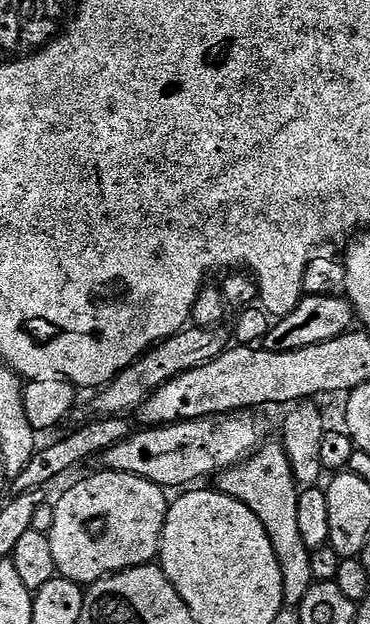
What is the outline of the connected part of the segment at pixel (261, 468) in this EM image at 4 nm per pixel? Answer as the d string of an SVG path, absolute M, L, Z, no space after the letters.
M281 444L268 445L259 448L253 457L249 457L242 464L233 465L231 469L217 474L216 488L219 493L244 503L244 507L248 507L248 511L252 511L256 519L264 523L264 531L268 531L268 539L272 539L276 559L280 563L283 602L287 606L297 607L315 583L312 575L311 549L304 543L304 535L300 535L296 515L300 486L294 480L288 455L282 450Z

